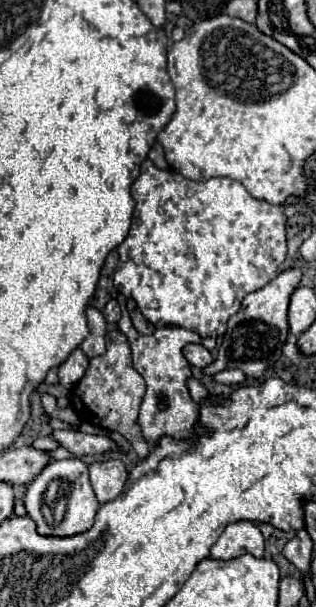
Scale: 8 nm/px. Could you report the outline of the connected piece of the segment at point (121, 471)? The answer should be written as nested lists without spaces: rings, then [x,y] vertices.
[[[121,459],[93,463],[89,465],[89,471],[91,471],[91,485],[99,503],[107,503],[123,491],[127,481],[127,469]]]

